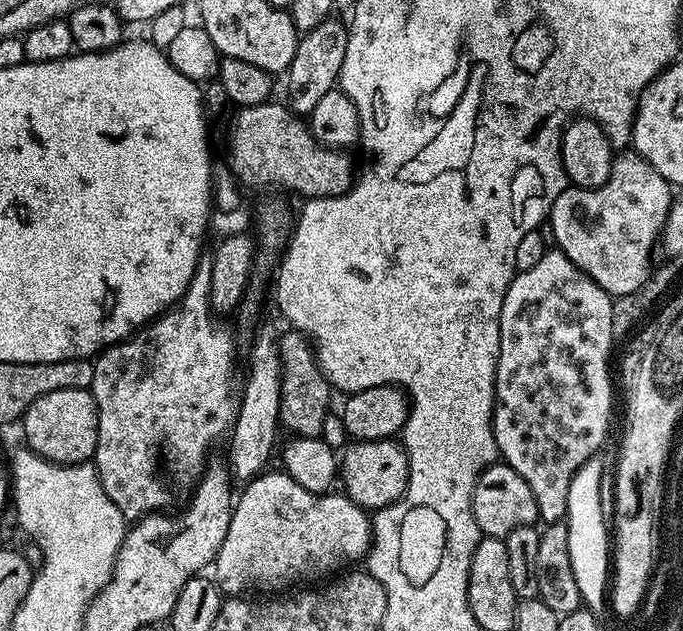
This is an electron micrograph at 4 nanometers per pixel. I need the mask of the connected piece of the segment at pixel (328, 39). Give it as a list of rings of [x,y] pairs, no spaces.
[[[337,18],[324,19],[321,24],[314,26],[309,32],[303,33],[297,39],[296,53],[290,62],[286,73],[288,79],[288,100],[286,104],[295,115],[306,118],[318,106],[318,101],[326,93],[337,87],[340,71],[346,58],[346,42],[348,29],[345,21]]]

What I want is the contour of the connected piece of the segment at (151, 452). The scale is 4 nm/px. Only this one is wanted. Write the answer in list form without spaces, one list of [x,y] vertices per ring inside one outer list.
[[[200,259],[194,278],[180,300],[128,339],[95,357],[90,391],[98,410],[96,475],[110,502],[122,510],[125,521],[135,522],[153,512],[171,509],[168,507],[180,499],[183,501],[204,475],[204,459],[212,443],[223,441],[236,422],[238,388],[232,385],[236,380],[236,340],[232,337],[233,329],[219,324],[221,321],[212,311],[210,274],[211,259]]]

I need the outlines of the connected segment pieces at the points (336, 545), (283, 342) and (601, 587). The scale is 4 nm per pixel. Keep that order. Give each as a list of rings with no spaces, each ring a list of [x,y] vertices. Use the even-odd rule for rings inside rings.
[[[265,471],[256,479],[247,481],[244,493],[241,496],[239,493],[235,501],[230,530],[226,530],[226,538],[214,561],[216,587],[225,597],[240,598],[252,594],[255,588],[269,588],[272,591],[269,593],[276,594],[279,588],[296,584],[299,580],[312,580],[315,576],[331,577],[341,571],[339,568],[343,564],[351,560],[363,561],[374,543],[374,524],[369,513],[357,506],[347,494],[332,496],[311,492],[298,486],[298,482],[294,482],[287,472],[272,471]]]
[[[296,330],[278,340],[280,358],[284,365],[284,381],[282,382],[282,398],[280,399],[280,422],[285,429],[292,431],[293,437],[319,437],[324,428],[324,419],[328,416],[328,378],[320,373],[317,353],[310,343],[309,337]]]
[[[599,455],[591,456],[580,467],[578,474],[574,474],[574,482],[570,482],[570,498],[568,499],[568,515],[566,523],[570,534],[570,566],[574,566],[574,578],[578,582],[580,599],[583,607],[589,612],[603,613],[606,608],[606,597],[610,592],[610,520],[602,510],[602,474],[606,470],[606,464],[600,461]]]

